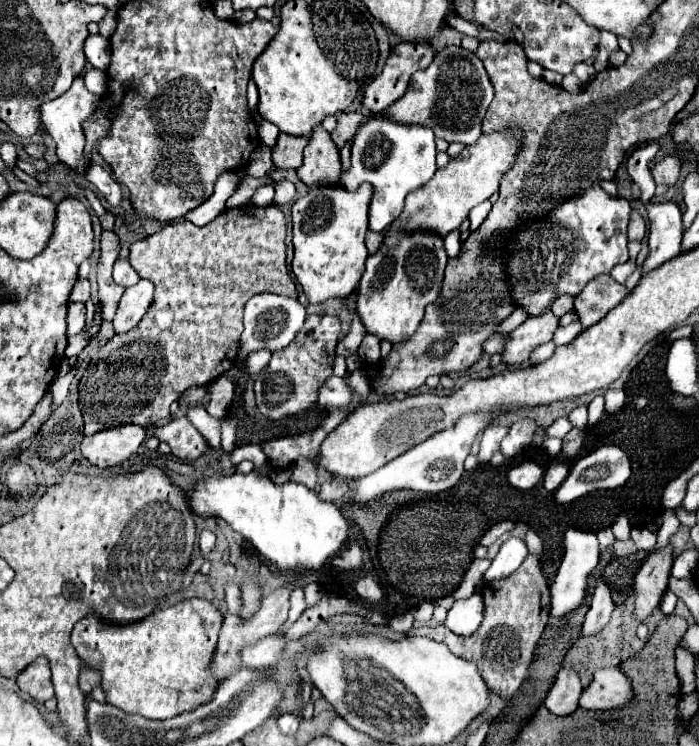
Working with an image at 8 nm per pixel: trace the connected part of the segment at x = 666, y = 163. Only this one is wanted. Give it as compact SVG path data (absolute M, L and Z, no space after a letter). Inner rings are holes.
M670 155L666 159L662 159L654 169L652 169L652 175L654 175L654 181L656 183L668 183L668 185L674 185L678 181L678 173L680 173L680 157L678 155Z

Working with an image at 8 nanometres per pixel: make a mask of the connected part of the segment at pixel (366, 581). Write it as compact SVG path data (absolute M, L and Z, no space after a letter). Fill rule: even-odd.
M362 577L356 583L356 593L358 593L358 597L362 597L370 605L376 605L378 601L382 601L385 597L383 589L374 577Z

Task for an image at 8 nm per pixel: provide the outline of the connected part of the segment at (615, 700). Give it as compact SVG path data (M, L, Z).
M610 667L594 673L592 683L582 693L580 707L594 711L610 711L628 707L632 699L634 699L632 681L620 667Z

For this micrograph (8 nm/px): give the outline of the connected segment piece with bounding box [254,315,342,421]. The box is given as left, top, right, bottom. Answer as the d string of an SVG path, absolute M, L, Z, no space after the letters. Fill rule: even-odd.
M308 315L302 335L290 343L290 347L276 351L272 355L270 363L256 375L256 407L258 411L278 421L282 417L294 417L304 413L308 407L316 405L318 401L318 389L334 375L332 365L336 357L336 343L340 337L340 319L334 315Z

